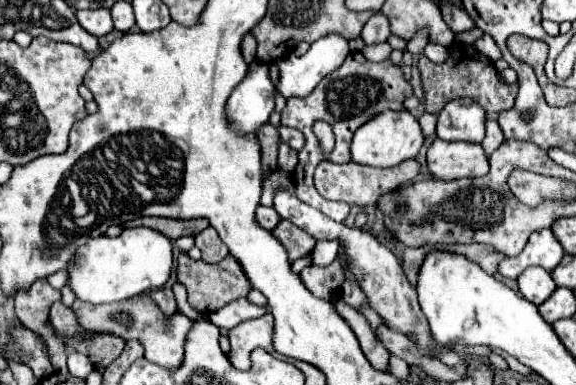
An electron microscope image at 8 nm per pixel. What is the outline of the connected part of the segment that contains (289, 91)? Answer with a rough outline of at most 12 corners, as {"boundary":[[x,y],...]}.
{"boundary":[[339,33],[277,61],[285,99],[309,95],[349,53]]}

